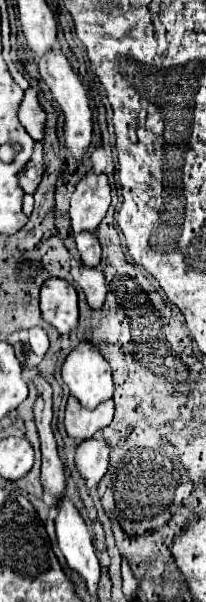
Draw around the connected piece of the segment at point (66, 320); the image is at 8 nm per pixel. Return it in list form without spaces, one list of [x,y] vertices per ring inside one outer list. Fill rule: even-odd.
[[[48,278],[40,290],[40,310],[46,322],[60,334],[70,334],[78,326],[78,294],[62,278]]]

